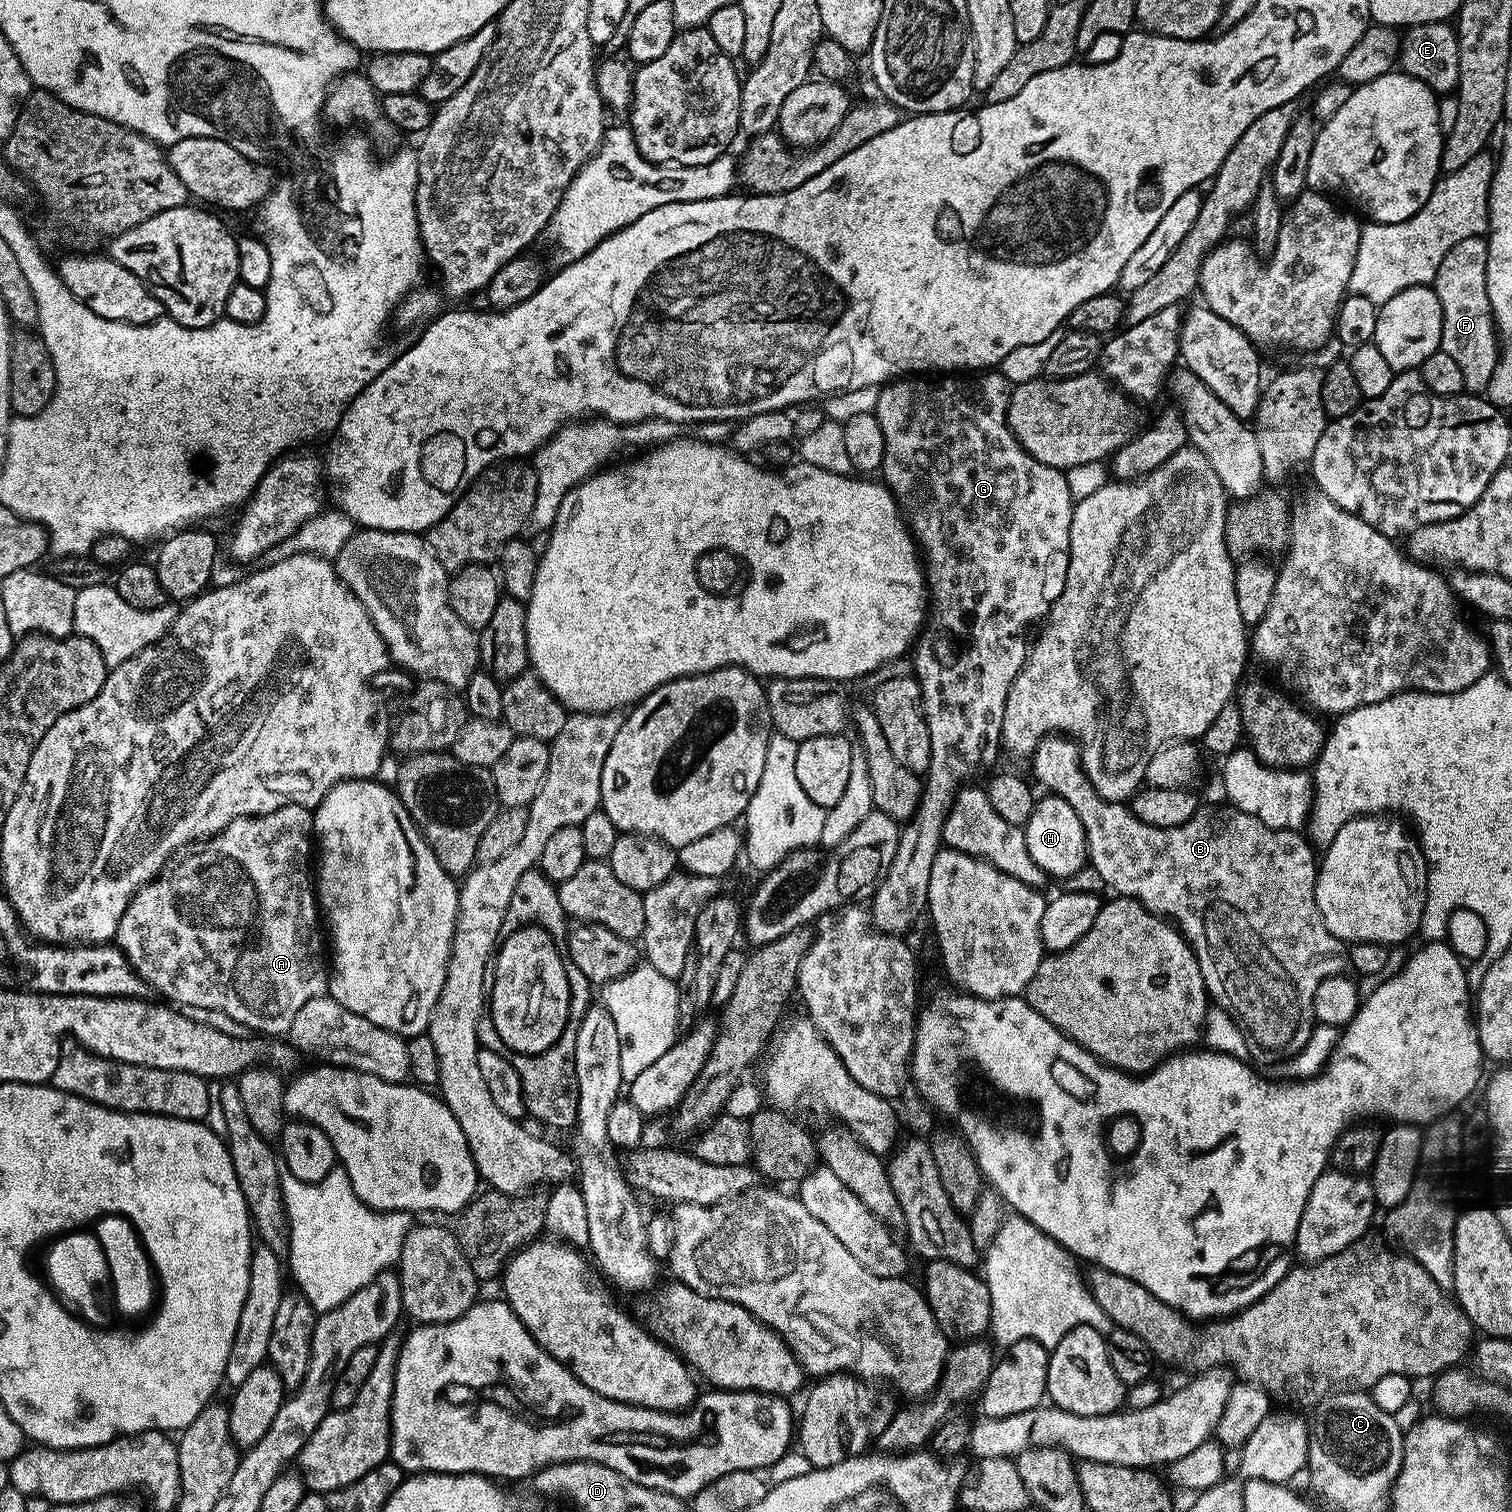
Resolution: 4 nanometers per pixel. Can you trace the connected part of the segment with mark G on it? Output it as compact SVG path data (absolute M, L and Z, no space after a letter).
M988 370L983 374L944 374L939 378L896 378L883 385L878 394L875 416L882 428L884 439L884 462L882 465L883 483L892 491L892 497L900 506L900 515L908 525L912 539L918 545L922 557L924 575L930 597L930 615L914 644L910 659L914 669L914 679L920 684L920 699L924 701L924 717L930 730L930 766L926 779L922 784L920 804L912 819L901 827L898 838L898 850L894 854L894 862L890 862L890 870L886 878L870 897L870 915L872 923L880 932L904 934L904 931L915 922L927 909L928 890L930 888L930 866L934 858L942 851L942 833L944 823L956 800L956 794L969 783L971 776L980 776L996 760L996 754L1002 750L1002 718L1006 714L1006 698L1010 694L1010 686L1014 678L1024 668L1030 651L1029 641L1024 641L1028 627L1037 620L1043 621L1052 607L1053 600L1062 594L1062 586L1066 586L1066 570L1070 562L1070 522L1074 499L1070 486L1067 485L1065 473L1059 468L1051 468L1038 458L1034 458L1020 445L1018 438L1008 425L1008 398L1010 383L999 370Z

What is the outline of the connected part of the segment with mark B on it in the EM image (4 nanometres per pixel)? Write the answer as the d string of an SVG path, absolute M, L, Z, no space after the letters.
M1063 734L1045 736L1044 739L1040 740L1038 746L1032 751L1030 763L1032 763L1033 776L1031 776L1031 779L1037 785L1040 783L1042 787L1048 788L1044 790L1047 790L1051 795L1065 799L1070 804L1071 809L1078 814L1078 818L1081 819L1082 830L1085 831L1087 863L1094 870L1098 870L1105 889L1111 890L1113 888L1113 893L1116 896L1128 896L1131 900L1138 901L1139 904L1146 906L1156 915L1167 917L1171 923L1180 929L1180 933L1184 935L1184 939L1187 940L1188 945L1192 947L1198 958L1198 966L1202 970L1202 978L1204 985L1208 987L1209 997L1219 1007L1231 1012L1235 1017L1236 1025L1240 1027L1246 1038L1249 1057L1253 1061L1261 1060L1264 1064L1272 1064L1275 1060L1282 1059L1283 1056L1292 1056L1295 1052L1302 1051L1312 1040L1312 1028L1314 1029L1316 1018L1314 1014L1314 994L1318 990L1318 985L1326 978L1341 975L1346 968L1345 941L1339 940L1334 934L1330 934L1330 930L1318 910L1318 902L1316 901L1318 856L1313 845L1299 831L1291 828L1272 829L1256 816L1244 813L1242 810L1224 802L1212 804L1209 808L1197 807L1196 813L1186 822L1182 822L1182 826L1174 826L1173 828L1146 826L1146 822L1137 818L1127 803L1107 800L1102 798L1102 794L1098 794L1098 790L1094 790L1094 786L1088 775L1084 773L1084 767L1080 761L1079 744Z

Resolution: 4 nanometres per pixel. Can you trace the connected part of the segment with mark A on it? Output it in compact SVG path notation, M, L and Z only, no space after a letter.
M287 804L261 816L240 816L226 825L221 832L207 837L199 846L188 850L193 852L185 851L179 859L169 863L160 875L136 891L134 898L126 906L126 914L122 914L118 922L114 943L153 993L161 992L165 996L161 996L165 1001L176 1006L194 1006L211 1012L221 1012L234 1018L234 1022L244 1024L253 1033L267 1034L272 1038L287 1033L290 1022L294 1022L294 1014L298 1014L298 1010L302 1010L306 1002L327 993L330 968L326 963L326 940L322 935L322 920L318 915L318 901L310 864L308 868L308 859L311 856L313 859L314 856L312 817L313 813L300 804Z

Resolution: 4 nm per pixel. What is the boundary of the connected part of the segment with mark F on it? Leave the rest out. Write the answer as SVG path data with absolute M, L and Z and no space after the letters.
M1484 236L1465 238L1442 258L1442 266L1438 266L1434 287L1438 294L1438 302L1442 302L1442 338L1439 351L1450 354L1456 365L1462 369L1464 392L1468 394L1487 393L1490 377L1494 375L1494 366L1500 357L1500 342L1496 331L1496 323L1492 317L1490 294L1486 290L1486 258L1488 257L1488 242Z

